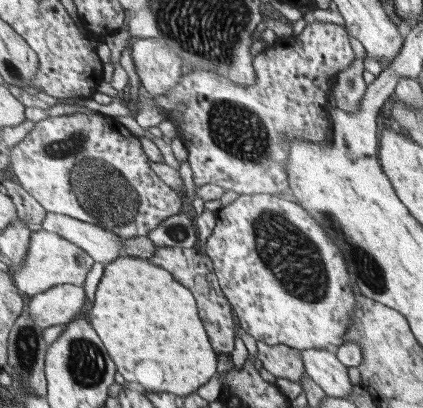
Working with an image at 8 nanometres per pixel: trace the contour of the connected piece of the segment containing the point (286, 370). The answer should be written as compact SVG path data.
M257 341L252 354L262 362L262 367L270 374L299 382L307 375L304 367L303 351L289 345L268 345Z

